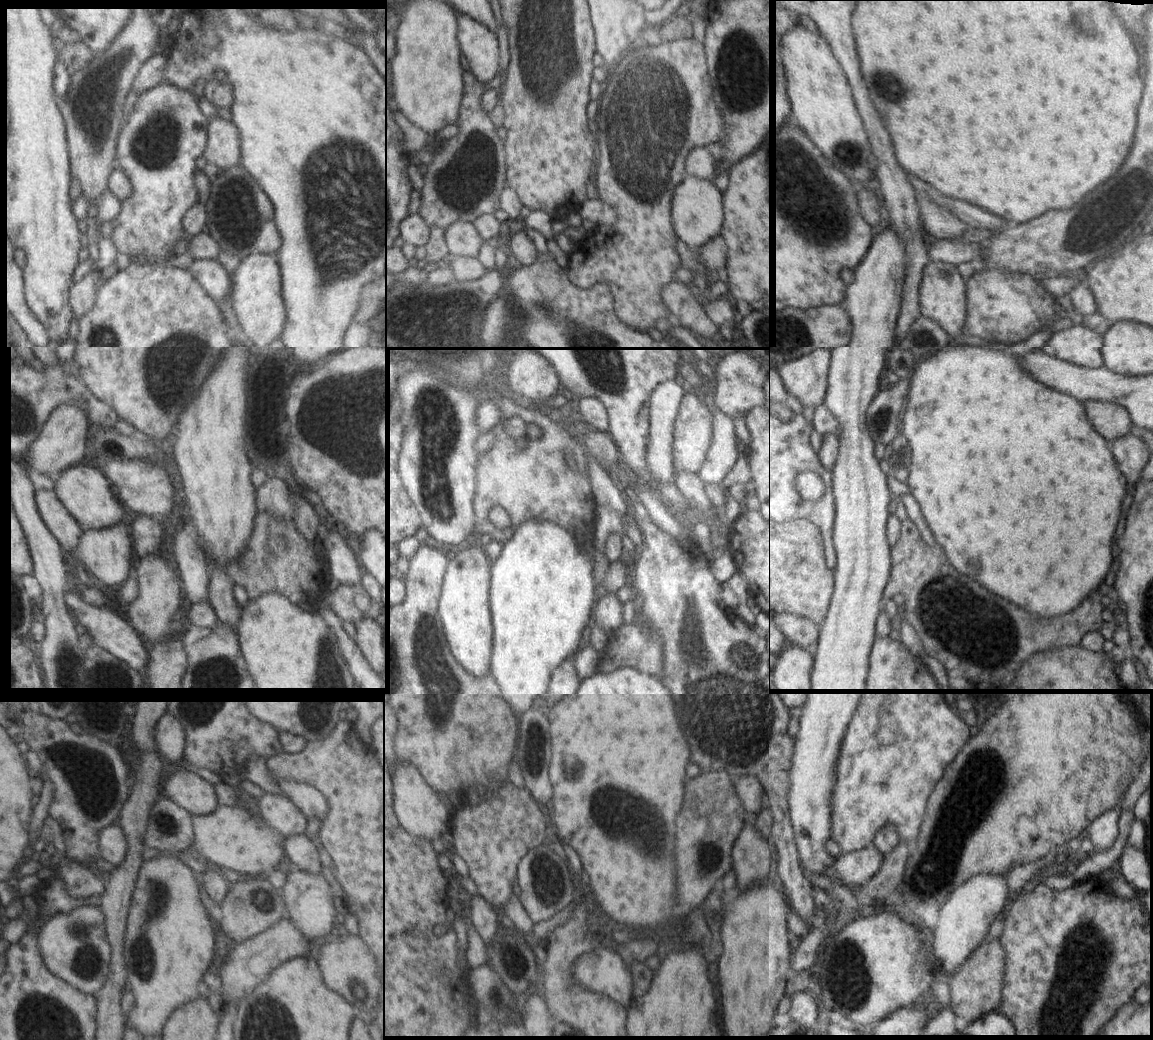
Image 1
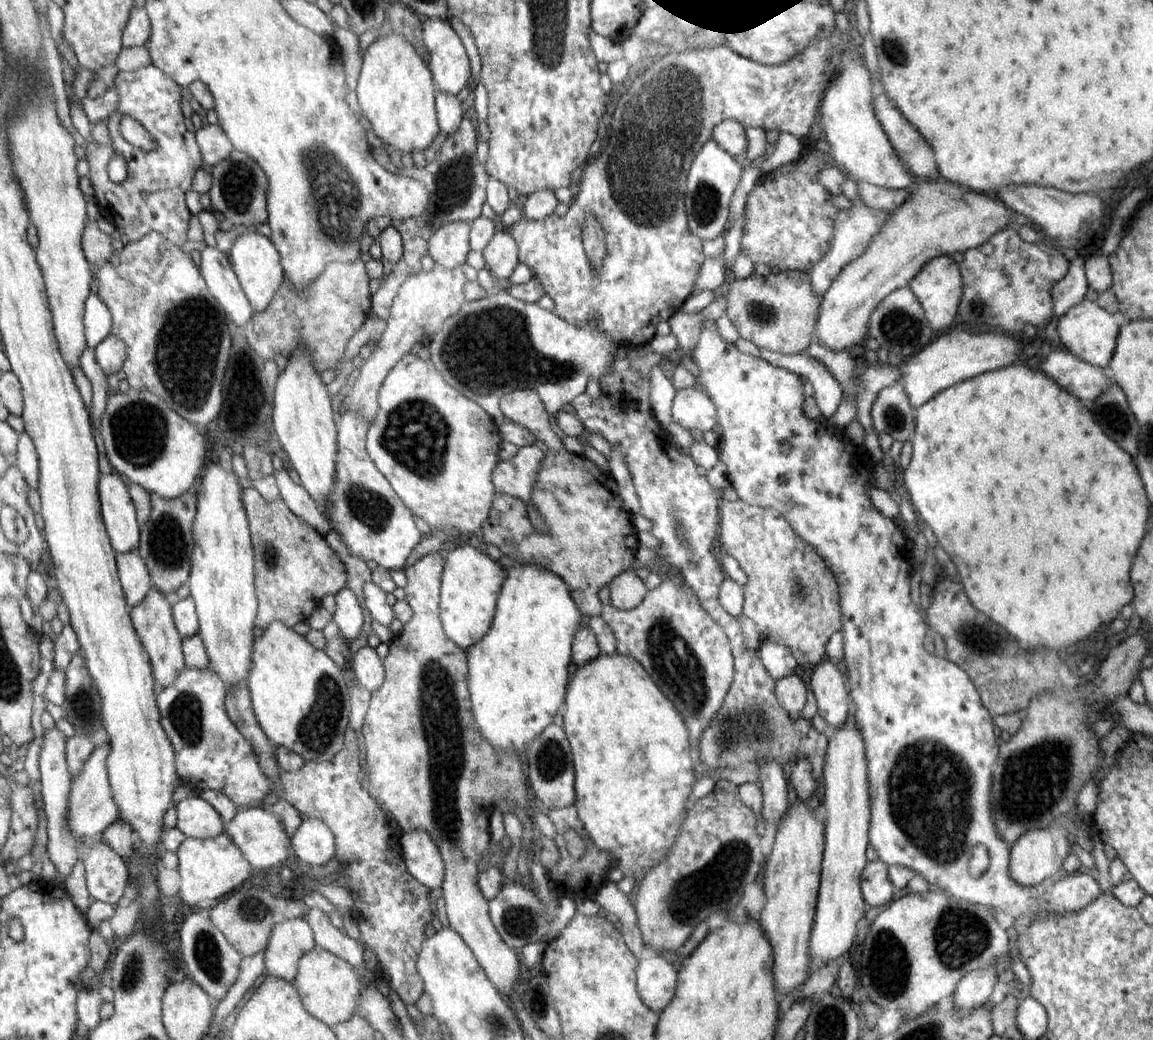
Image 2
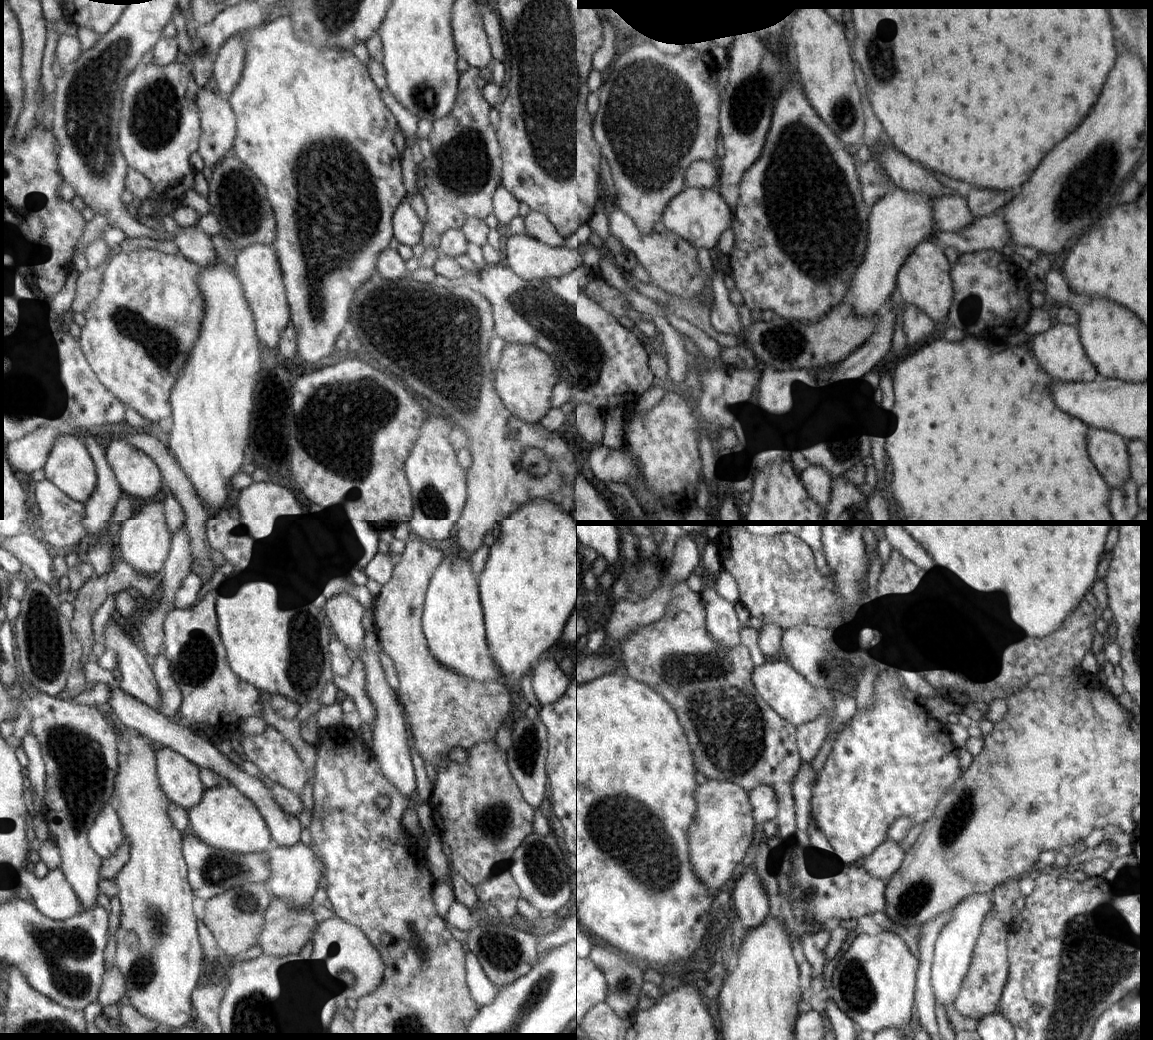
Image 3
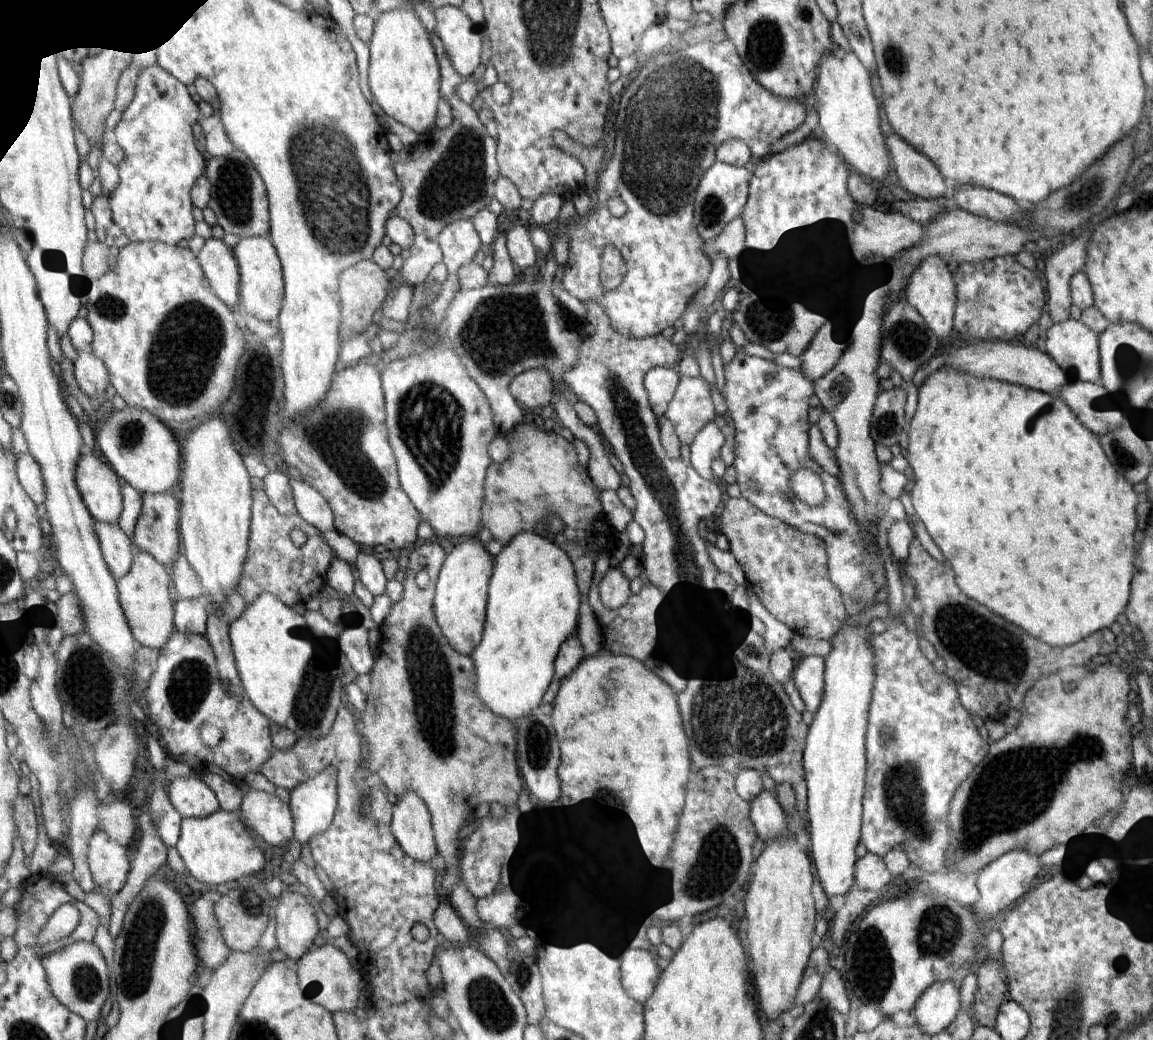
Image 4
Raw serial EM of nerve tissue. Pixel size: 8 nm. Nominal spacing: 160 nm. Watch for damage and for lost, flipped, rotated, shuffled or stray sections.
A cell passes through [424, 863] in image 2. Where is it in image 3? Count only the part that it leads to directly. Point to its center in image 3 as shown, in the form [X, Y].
[391, 741]

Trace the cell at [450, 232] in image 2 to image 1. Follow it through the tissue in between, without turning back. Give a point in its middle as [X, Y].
[464, 240]

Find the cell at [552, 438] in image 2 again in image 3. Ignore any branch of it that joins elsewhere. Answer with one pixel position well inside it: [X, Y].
[526, 376]

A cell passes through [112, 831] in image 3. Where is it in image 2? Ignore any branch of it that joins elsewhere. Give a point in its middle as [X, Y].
[107, 874]

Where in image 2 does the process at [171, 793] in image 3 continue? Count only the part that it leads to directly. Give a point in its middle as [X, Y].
[197, 819]

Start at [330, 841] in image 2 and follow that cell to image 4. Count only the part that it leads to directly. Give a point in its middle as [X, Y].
[314, 804]

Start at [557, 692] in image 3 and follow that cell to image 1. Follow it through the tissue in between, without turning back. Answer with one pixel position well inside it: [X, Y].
[565, 682]

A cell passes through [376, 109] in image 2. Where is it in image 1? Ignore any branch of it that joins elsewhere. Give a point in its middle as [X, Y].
[429, 85]

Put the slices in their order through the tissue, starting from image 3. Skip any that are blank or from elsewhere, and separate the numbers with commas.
3, 1, 4, 2

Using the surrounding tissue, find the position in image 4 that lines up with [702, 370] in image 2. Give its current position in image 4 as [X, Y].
[709, 363]

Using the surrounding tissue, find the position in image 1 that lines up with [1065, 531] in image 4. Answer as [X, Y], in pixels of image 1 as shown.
[1061, 510]

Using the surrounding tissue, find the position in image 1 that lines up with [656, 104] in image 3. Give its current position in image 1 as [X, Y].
[642, 97]

